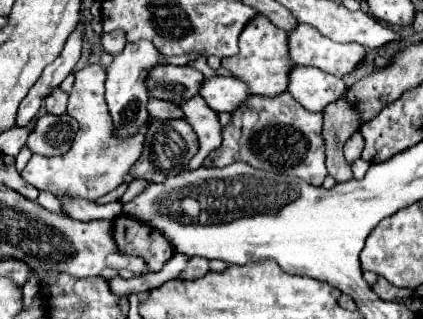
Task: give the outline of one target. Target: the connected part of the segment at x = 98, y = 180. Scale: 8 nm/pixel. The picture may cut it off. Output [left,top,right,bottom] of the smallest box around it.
[22,65,146,201]

